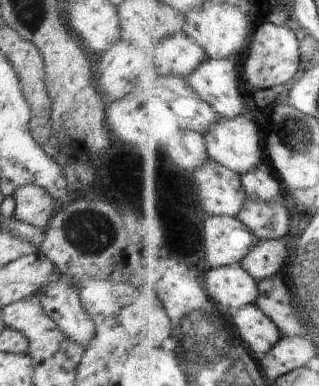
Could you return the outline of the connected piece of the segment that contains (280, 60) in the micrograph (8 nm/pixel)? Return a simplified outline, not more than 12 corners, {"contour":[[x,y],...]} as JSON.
{"contour":[[262,24],[245,64],[254,88],[290,82],[302,44],[286,26]]}

